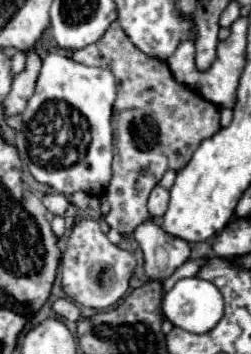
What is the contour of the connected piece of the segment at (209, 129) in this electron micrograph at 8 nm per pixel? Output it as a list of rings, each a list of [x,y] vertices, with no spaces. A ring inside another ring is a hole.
[[[113,22],[95,44],[75,50],[73,60],[87,66],[109,68],[117,80],[117,100],[111,116],[115,148],[113,178],[105,192],[111,212],[105,220],[121,234],[131,234],[135,226],[149,218],[147,198],[165,170],[181,170],[201,140],[211,138],[221,128],[219,108],[179,84],[167,62],[137,50],[117,22]]]

